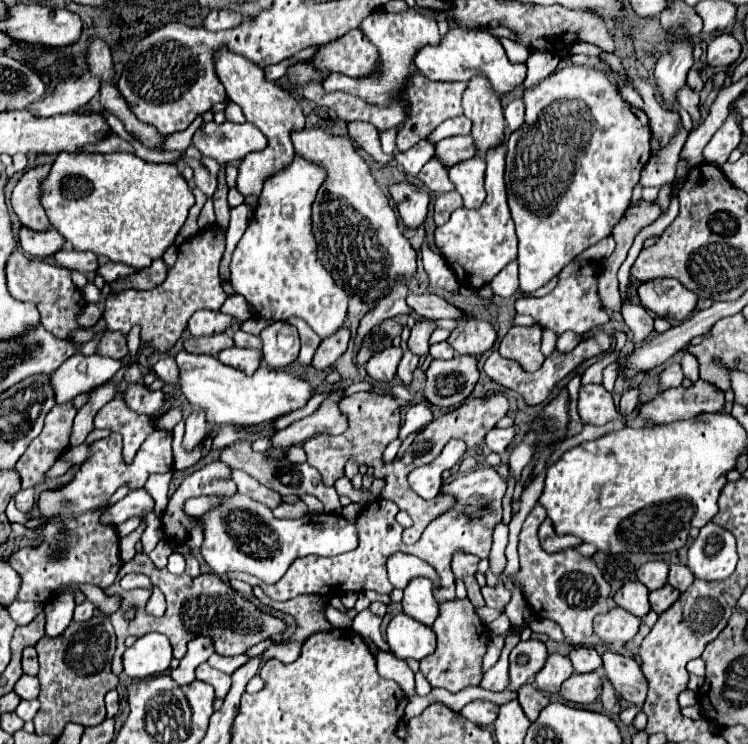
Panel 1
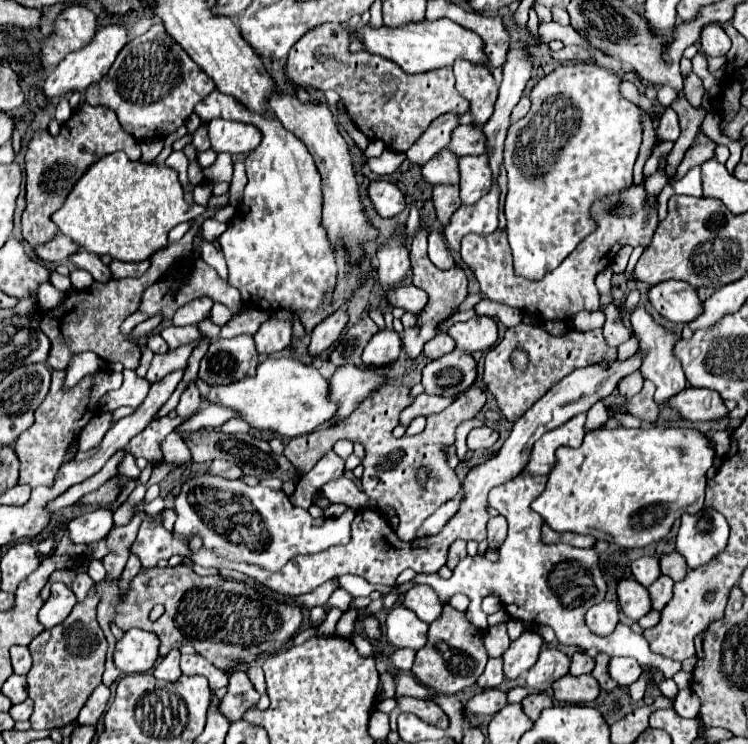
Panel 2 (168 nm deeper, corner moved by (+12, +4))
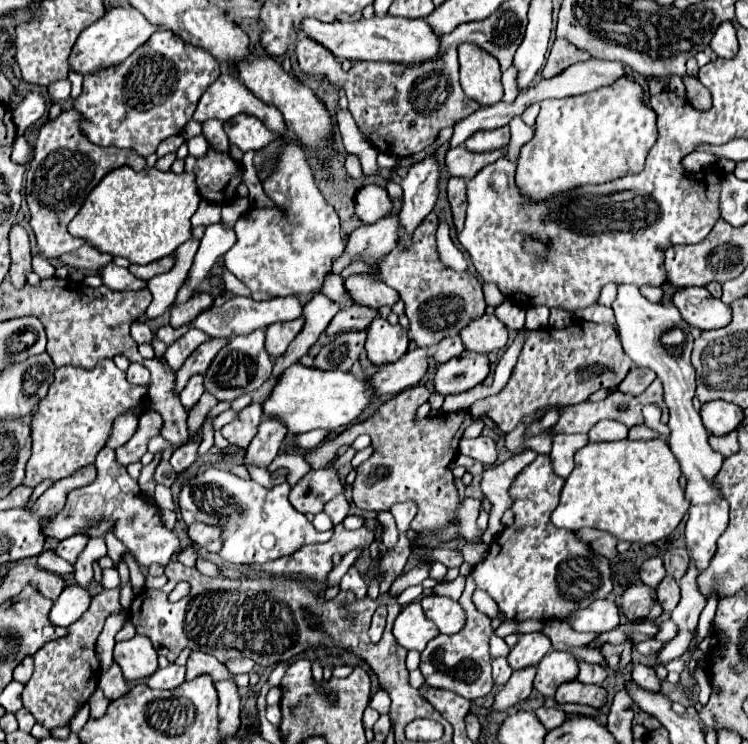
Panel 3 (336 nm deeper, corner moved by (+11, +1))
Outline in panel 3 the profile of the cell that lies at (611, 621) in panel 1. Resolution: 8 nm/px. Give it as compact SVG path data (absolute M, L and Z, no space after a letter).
M597 600L579 612L573 612L565 622L575 632L609 632L619 626L619 608L611 600Z

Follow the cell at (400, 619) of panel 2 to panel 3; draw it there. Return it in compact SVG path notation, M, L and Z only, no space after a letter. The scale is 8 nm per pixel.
M419 600L407 604L393 624L395 640L407 648L423 652L427 642L439 634L439 628L425 616Z

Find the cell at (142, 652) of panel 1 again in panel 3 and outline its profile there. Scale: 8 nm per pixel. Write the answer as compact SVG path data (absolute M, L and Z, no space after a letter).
M137 634L131 640L115 644L115 664L129 682L143 680L157 670L157 652L149 644L149 638Z

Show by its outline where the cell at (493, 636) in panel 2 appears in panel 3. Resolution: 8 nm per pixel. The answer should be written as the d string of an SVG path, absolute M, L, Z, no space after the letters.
M475 590L475 592L473 592L473 604L477 606L479 612L487 614L489 618L501 618L501 620L505 622L505 616L497 610L497 604L491 600L491 596L489 596L487 592L483 592L483 590Z

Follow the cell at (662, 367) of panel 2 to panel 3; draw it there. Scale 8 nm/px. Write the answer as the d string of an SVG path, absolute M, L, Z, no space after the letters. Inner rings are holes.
M623 284L617 290L617 298L611 304L615 312L617 330L621 336L621 344L625 354L635 362L635 366L641 368L653 368L657 372L657 378L663 382L665 388L665 404L669 406L669 448L677 456L681 470L687 478L685 496L691 500L689 508L689 520L685 528L685 540L687 548L691 552L691 560L697 564L697 568L705 570L715 556L717 540L725 532L725 526L729 522L729 504L721 496L721 490L717 488L717 474L723 464L723 456L719 452L713 452L709 448L709 430L703 426L701 414L693 408L693 394L695 394L695 368L691 364L691 348L693 348L693 336L691 326L685 324L681 314L673 304L661 304L661 302L649 302L635 284ZM673 328L683 330L685 342L679 346L677 352L663 346L661 336Z

